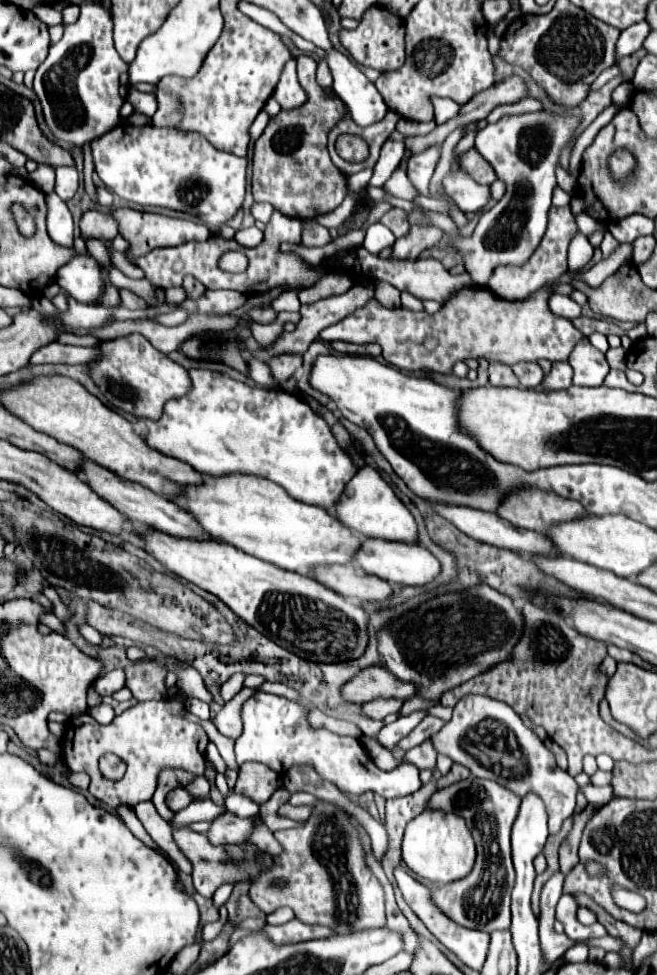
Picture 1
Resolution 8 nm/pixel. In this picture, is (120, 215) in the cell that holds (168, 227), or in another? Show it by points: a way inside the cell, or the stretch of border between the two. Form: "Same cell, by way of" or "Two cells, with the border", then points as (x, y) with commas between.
Same cell, by way of (133, 238)

